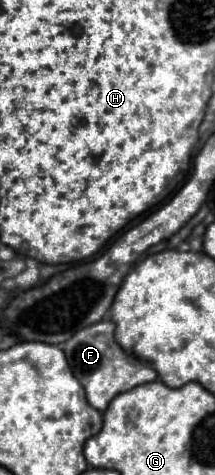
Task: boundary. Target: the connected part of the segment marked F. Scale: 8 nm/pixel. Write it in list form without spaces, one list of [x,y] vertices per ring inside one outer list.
[[[99,321],[97,325],[89,325],[89,329],[81,329],[81,333],[75,333],[69,341],[63,343],[63,351],[69,361],[69,367],[85,387],[87,401],[101,413],[107,409],[107,405],[115,395],[157,379],[157,373],[153,367],[149,367],[147,363],[143,363],[133,355],[127,355],[115,343],[113,331],[115,331],[113,321]]]

